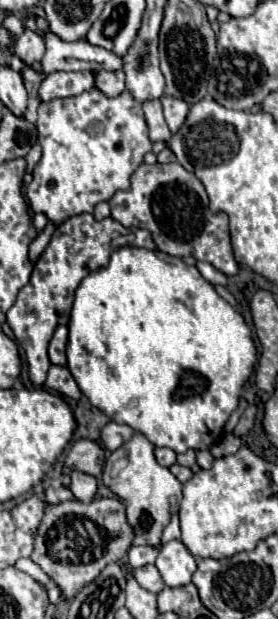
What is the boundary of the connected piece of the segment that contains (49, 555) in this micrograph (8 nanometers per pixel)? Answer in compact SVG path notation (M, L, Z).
M97 498L89 504L85 502L59 502L53 506L47 506L45 518L39 526L39 534L35 538L35 550L31 554L31 560L37 562L55 582L63 588L63 596L71 598L77 594L79 588L93 582L101 568L105 568L109 562L121 562L127 552L133 546L133 528L129 528L129 520L125 516L125 504L117 498Z

